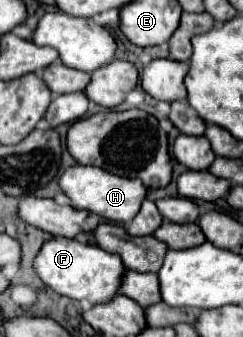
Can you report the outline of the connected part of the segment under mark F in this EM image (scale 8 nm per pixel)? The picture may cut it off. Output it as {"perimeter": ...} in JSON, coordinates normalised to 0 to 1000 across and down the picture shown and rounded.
{"perimeter":[[[210,703],[185,715],[136,774],[136,798],[160,828],[226,869],[317,893],[358,893],[374,905],[449,893],[490,864],[490,834],[514,804],[490,763],[424,745],[399,727],[350,727],[276,703]]]}

